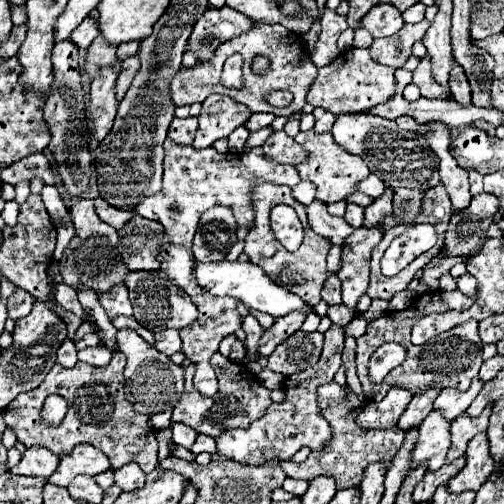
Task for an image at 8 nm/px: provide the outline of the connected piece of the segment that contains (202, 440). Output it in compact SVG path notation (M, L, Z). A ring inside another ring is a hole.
M199 434L195 444L191 446L191 452L193 454L199 454L199 452L209 452L215 456L215 438L207 436L207 434Z

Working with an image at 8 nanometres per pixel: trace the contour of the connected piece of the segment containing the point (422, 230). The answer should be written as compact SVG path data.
M413 224L401 236L397 236L381 258L381 272L385 276L395 276L419 254L431 250L437 242L435 228L431 224Z

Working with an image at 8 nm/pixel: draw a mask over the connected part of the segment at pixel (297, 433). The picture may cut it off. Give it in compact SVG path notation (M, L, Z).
M333 324L325 332L325 346L315 368L287 376L283 382L285 400L273 402L267 408L267 414L255 420L247 430L239 428L239 430L227 430L225 434L221 434L217 438L217 454L229 460L249 464L249 466L261 466L263 462L269 462L269 460L291 460L291 456L303 446L311 450L323 450L323 446L331 442L331 426L319 410L317 388L323 382L331 382L335 372L341 368L343 340L345 340L345 326Z

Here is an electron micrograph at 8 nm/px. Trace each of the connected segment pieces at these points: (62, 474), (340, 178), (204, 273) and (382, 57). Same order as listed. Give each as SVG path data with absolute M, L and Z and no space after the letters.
M79 444L71 454L61 456L57 470L51 474L49 482L55 486L67 486L75 476L95 476L105 470L111 470L109 458L91 444Z
M307 130L307 132L299 132L295 140L309 154L309 160L299 164L297 172L301 174L303 180L309 180L317 186L317 198L326 204L345 200L349 194L355 192L355 184L371 174L371 170L367 170L367 164L361 158L355 158L353 154L345 152L339 144L335 144L331 132L317 134L313 130Z
M229 260L211 262L211 264L195 262L195 280L203 290L207 290L213 296L239 298L247 308L267 312L271 316L285 316L291 310L303 310L303 306L307 306L307 302L303 302L301 298L295 298L295 294L271 282L271 278L267 278L267 274L251 262L229 262Z
M423 20L417 24L405 24L403 30L399 30L399 34L393 34L391 38L375 40L369 46L371 56L379 64L401 68L407 62L407 58L411 56L411 46L423 38L423 34L427 32L429 26L431 26L429 20Z

